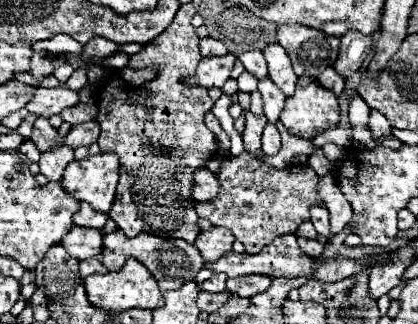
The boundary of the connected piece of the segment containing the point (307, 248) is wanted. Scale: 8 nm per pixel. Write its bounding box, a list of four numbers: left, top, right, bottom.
[298,237,324,257]

